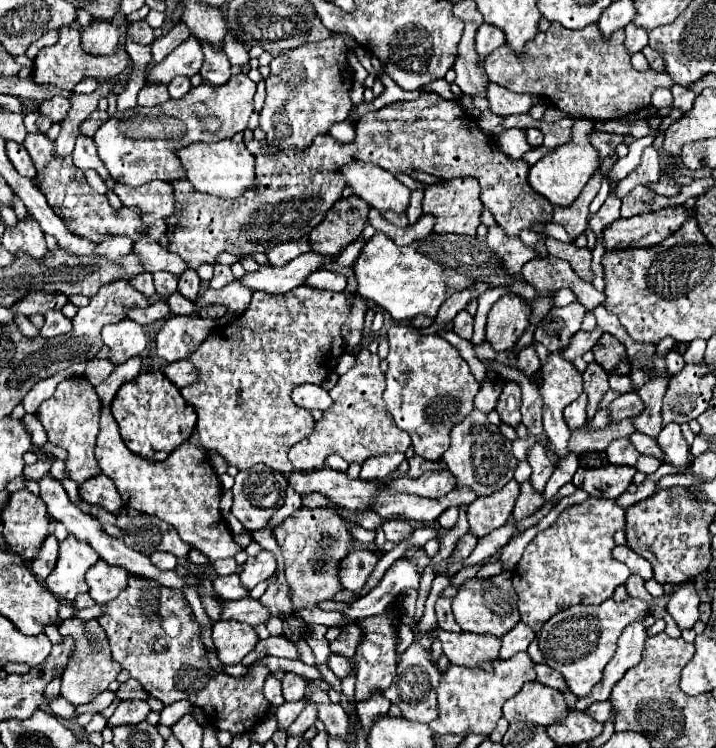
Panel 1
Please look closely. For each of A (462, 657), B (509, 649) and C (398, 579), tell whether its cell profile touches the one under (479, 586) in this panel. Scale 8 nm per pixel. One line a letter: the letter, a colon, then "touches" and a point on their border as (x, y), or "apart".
A: touches (481, 634)
B: touches (511, 629)
C: apart

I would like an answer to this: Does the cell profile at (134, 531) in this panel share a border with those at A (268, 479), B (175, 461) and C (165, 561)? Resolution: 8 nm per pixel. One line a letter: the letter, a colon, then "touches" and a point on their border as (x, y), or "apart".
A: apart
B: touches (161, 520)
C: touches (165, 551)

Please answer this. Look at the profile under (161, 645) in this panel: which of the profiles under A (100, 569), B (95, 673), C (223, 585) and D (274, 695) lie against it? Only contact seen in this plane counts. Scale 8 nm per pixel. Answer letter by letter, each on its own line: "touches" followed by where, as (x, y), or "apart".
A: touches (120, 592)
B: touches (108, 644)
C: apart
D: touches (261, 689)

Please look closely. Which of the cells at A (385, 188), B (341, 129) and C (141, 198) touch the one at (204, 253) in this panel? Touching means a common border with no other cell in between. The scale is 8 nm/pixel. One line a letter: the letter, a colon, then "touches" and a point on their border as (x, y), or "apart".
A: touches (367, 162)
B: touches (346, 142)
C: touches (174, 201)

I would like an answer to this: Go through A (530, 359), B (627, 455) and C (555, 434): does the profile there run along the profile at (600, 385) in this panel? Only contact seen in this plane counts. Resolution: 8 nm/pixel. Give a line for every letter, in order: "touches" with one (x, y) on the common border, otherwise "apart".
A: apart
B: apart
C: touches (583, 382)

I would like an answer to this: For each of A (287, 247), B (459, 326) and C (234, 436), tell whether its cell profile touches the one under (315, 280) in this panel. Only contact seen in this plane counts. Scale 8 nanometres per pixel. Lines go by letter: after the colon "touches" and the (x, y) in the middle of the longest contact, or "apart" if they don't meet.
A: apart
B: apart
C: touches (323, 289)

